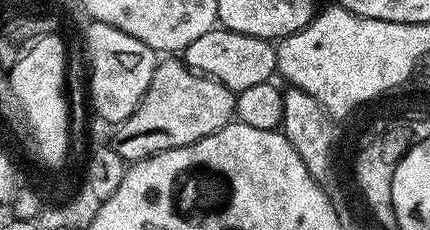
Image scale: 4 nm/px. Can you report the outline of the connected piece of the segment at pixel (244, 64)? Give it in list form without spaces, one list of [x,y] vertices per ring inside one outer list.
[[[216,26],[208,30],[184,53],[186,65],[203,76],[211,76],[236,94],[248,90],[248,86],[260,86],[275,75],[278,67],[278,49],[271,41],[256,38],[252,34],[240,34],[227,28]]]

